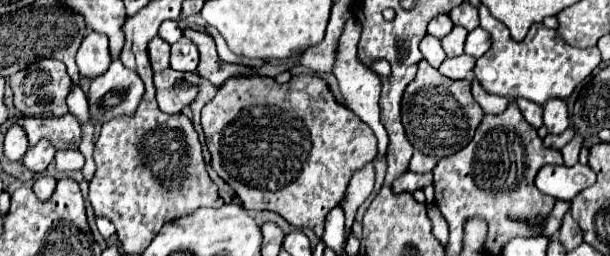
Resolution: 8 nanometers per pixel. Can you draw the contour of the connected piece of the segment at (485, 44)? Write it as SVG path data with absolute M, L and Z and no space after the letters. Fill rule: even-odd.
M482 27L474 29L468 33L466 45L464 45L464 53L472 55L472 57L480 57L490 49L490 33L484 31Z

